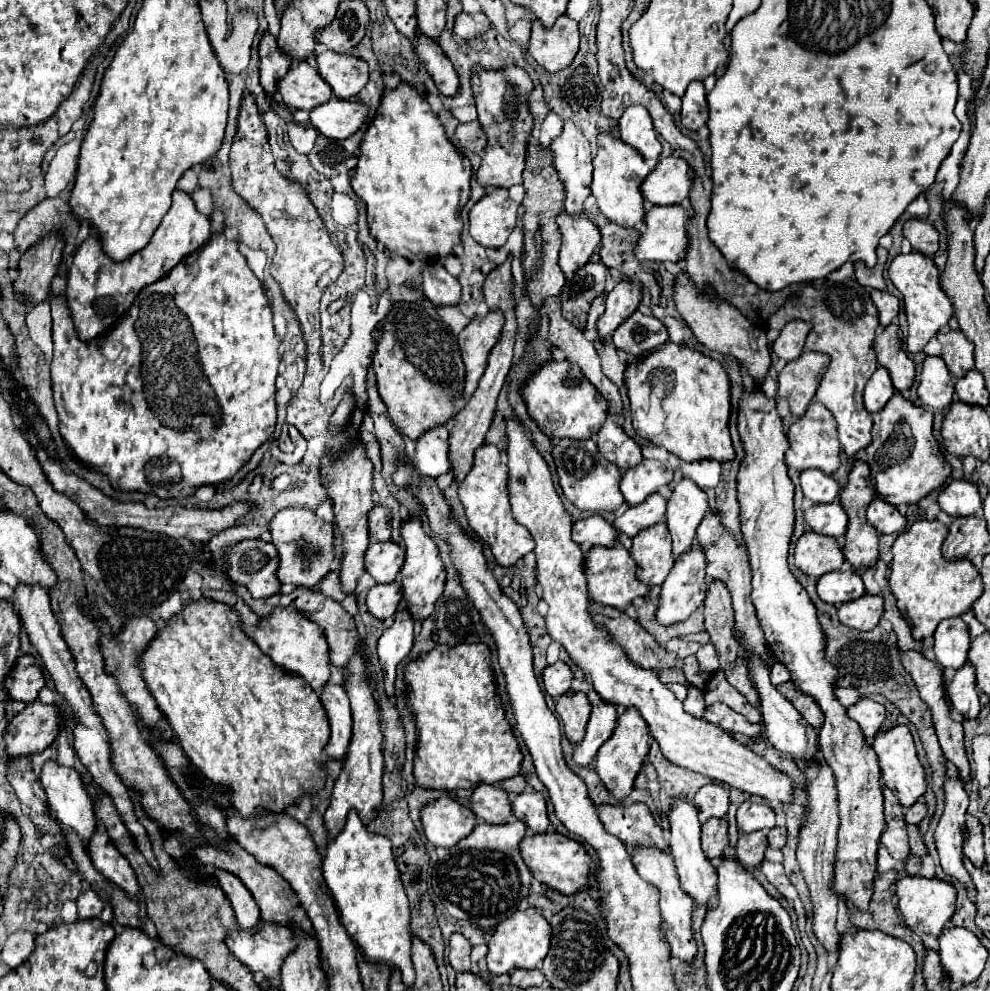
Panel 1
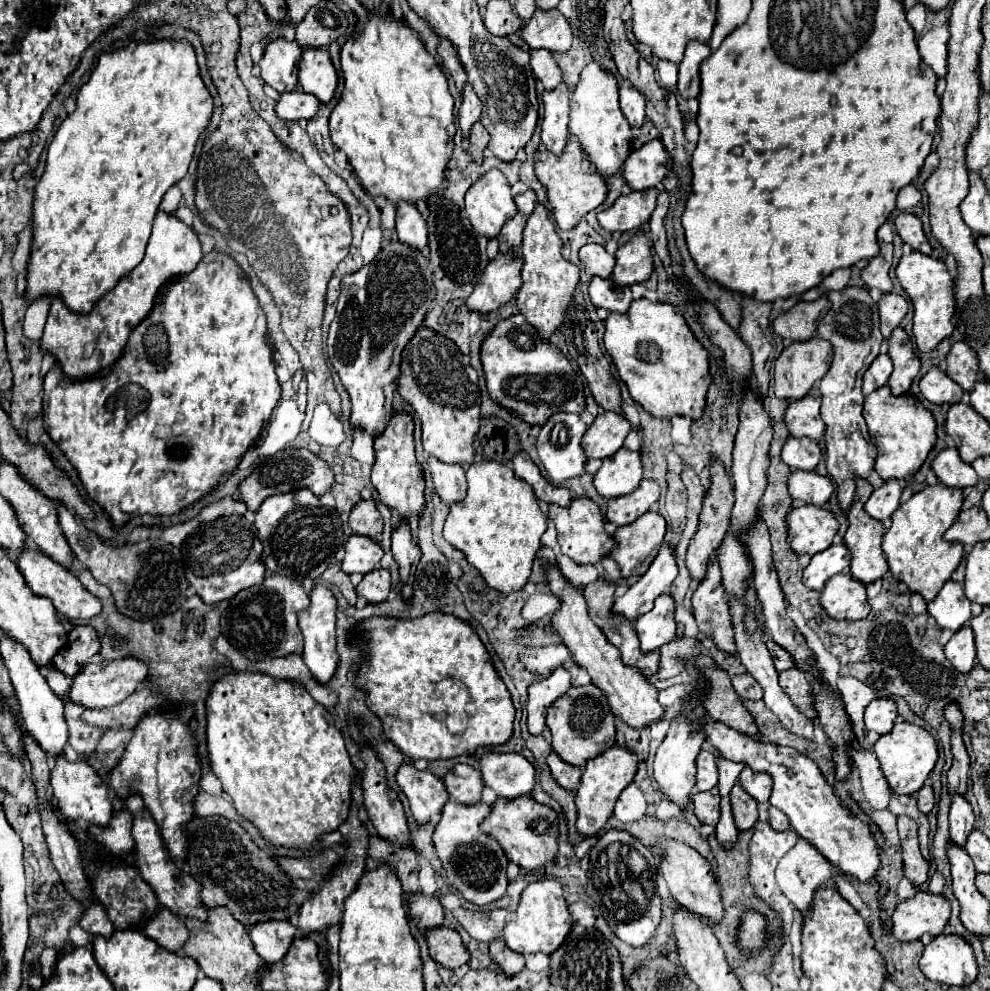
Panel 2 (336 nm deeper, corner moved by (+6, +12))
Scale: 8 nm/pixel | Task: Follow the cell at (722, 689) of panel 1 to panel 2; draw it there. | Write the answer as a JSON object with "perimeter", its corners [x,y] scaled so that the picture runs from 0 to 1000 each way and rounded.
{"perimeter":[[[748,680],[748,682],[740,682],[738,684],[740,694],[744,696],[744,700],[748,704],[757,704],[757,706],[769,706],[771,704],[771,696],[765,690],[765,686],[759,680]]]}

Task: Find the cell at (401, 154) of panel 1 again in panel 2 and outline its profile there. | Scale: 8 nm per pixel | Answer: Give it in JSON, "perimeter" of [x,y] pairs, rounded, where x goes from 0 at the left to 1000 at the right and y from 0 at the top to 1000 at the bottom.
{"perimeter":[[[381,14],[363,18],[359,32],[344,48],[344,69],[348,91],[332,117],[334,143],[351,155],[355,168],[359,170],[359,176],[365,180],[365,188],[373,198],[389,198],[397,206],[403,204],[399,222],[403,242],[427,252],[427,248],[431,248],[431,224],[419,210],[419,204],[423,200],[431,202],[433,196],[447,188],[449,165],[456,157],[452,147],[452,129],[447,127],[447,121],[443,117],[443,111],[458,111],[458,97],[452,89],[452,77],[443,69],[441,61],[429,50],[423,32],[413,28],[407,20]]]}

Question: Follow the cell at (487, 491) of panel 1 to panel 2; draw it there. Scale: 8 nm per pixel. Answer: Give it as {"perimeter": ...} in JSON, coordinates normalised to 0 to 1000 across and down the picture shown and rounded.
{"perimeter":[[[480,466],[472,474],[472,501],[468,509],[454,515],[447,541],[454,549],[468,555],[494,593],[508,599],[526,595],[536,579],[538,565],[546,553],[546,541],[553,535],[553,523],[544,515],[536,492],[522,484],[518,474],[506,466]]]}

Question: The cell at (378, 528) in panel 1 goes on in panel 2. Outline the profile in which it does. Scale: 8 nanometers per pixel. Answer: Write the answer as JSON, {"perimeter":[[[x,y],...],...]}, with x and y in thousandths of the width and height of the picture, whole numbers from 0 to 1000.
{"perimeter":[[[365,505],[353,519],[353,533],[359,539],[379,543],[387,535],[387,523],[377,505]]]}

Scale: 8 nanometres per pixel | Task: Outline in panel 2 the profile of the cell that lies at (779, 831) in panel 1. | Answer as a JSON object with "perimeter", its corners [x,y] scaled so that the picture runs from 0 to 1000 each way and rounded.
{"perimeter":[[[779,815],[779,817],[777,817],[777,829],[779,829],[779,834],[781,834],[783,838],[789,838],[789,840],[793,840],[793,838],[799,836],[797,825],[795,825],[789,817],[785,817],[785,815]]]}

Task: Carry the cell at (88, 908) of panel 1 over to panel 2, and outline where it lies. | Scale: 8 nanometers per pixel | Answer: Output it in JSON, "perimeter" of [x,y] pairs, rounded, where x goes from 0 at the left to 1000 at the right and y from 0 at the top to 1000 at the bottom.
{"perimeter":[[[94,910],[86,922],[82,924],[80,928],[80,934],[96,945],[106,945],[106,947],[112,947],[114,945],[114,932],[106,920],[106,916],[100,912],[100,910]]]}

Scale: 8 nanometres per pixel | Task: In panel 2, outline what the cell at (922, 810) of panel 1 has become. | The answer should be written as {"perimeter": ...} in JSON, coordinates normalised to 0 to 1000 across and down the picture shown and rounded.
{"perimeter":[[[934,791],[928,799],[926,799],[926,811],[928,811],[928,817],[938,821],[944,813],[944,803],[942,803],[942,795],[938,791]]]}

